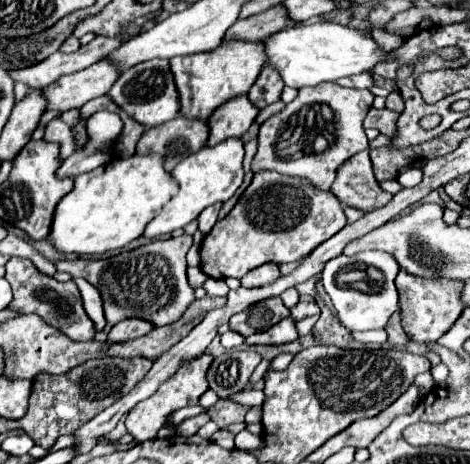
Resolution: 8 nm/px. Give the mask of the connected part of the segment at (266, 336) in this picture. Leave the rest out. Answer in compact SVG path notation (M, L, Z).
M288 316L284 318L284 322L278 322L276 326L272 326L272 330L260 332L260 334L252 334L246 338L246 346L256 346L256 344L268 344L268 346L280 346L280 344L288 344L294 342L298 338L294 320Z

